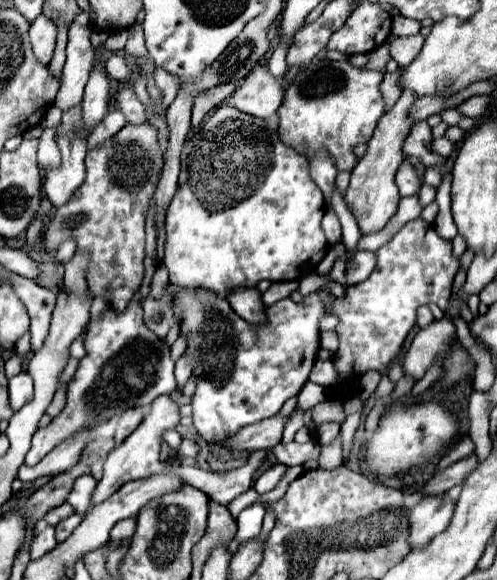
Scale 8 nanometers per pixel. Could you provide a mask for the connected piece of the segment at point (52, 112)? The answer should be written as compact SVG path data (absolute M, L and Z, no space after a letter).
M51 106L51 108L47 110L41 126L43 126L43 128L47 128L47 126L57 126L57 124L61 122L61 114L63 114L63 112L61 112L57 106Z

